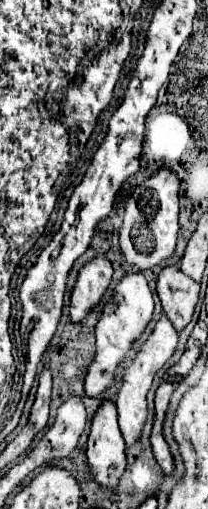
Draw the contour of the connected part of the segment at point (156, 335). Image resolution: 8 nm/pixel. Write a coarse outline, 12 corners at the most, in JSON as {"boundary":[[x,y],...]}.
{"boundary":[[162,313],[124,367],[118,421],[126,445],[146,421],[146,393],[176,351],[178,333]]}

